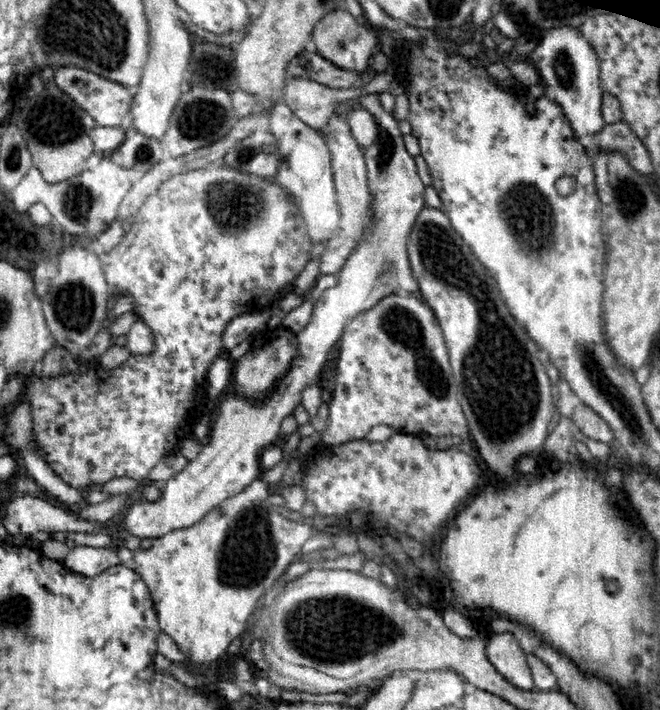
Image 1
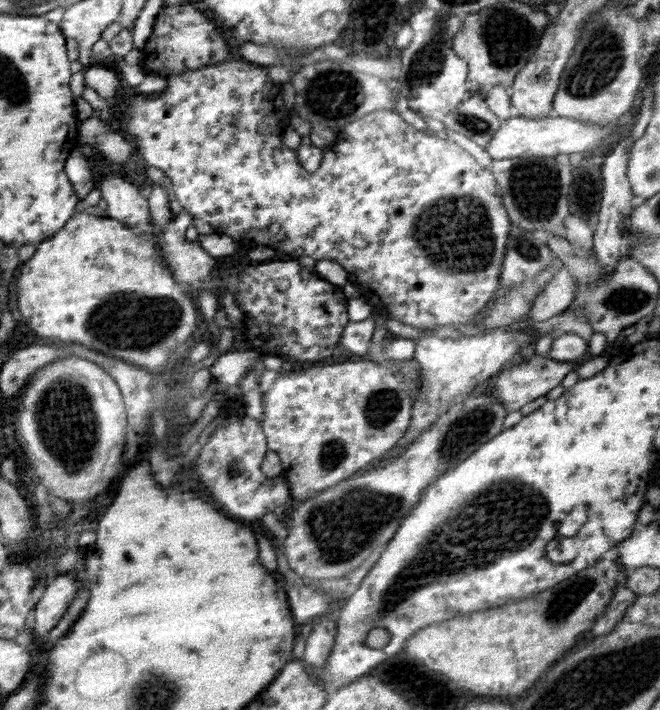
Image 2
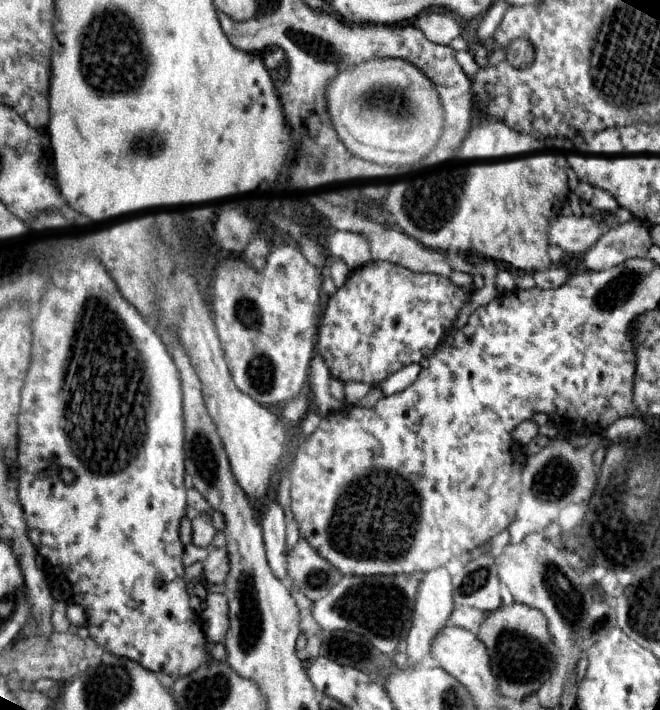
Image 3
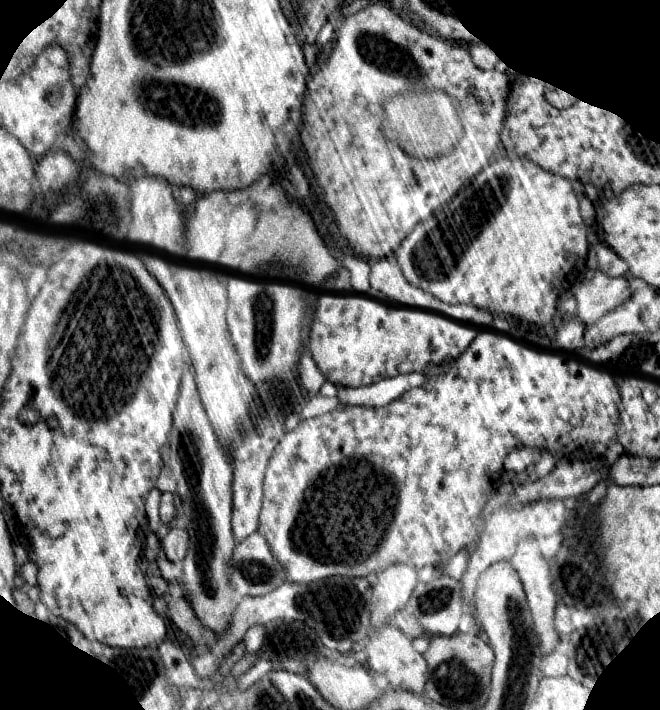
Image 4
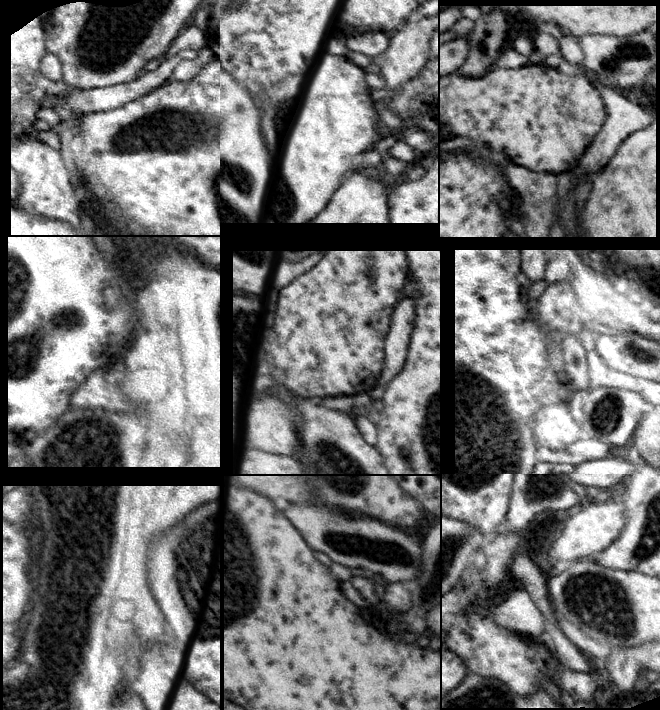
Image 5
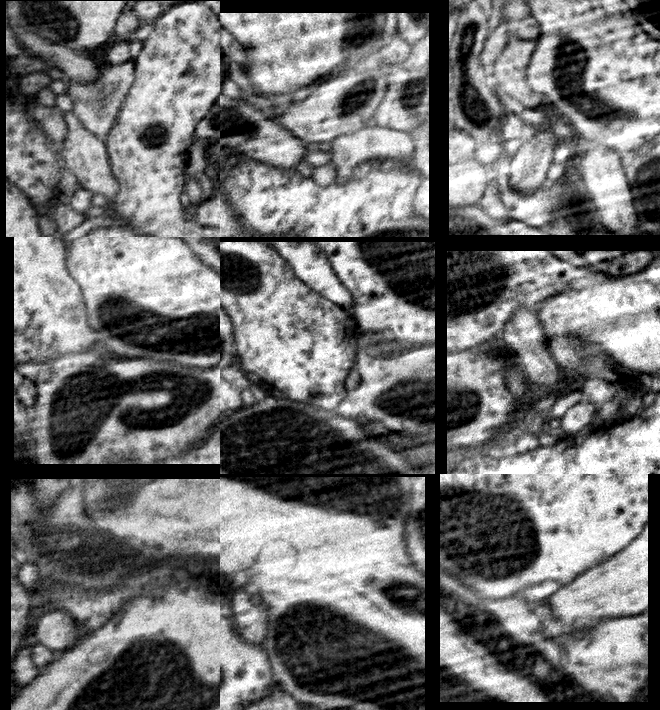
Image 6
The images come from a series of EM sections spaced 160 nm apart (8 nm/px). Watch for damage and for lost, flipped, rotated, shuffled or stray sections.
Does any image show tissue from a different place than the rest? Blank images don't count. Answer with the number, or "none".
none

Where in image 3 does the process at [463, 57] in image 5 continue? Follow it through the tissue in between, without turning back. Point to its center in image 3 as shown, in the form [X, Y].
[631, 240]

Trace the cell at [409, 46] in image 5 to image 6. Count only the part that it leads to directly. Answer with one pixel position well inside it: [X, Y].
[88, 156]

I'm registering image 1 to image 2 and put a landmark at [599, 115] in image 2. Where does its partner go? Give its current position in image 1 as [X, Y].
[153, 41]

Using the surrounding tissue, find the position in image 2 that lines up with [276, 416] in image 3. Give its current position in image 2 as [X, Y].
[415, 371]

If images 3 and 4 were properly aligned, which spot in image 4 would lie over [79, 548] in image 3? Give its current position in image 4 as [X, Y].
[51, 499]

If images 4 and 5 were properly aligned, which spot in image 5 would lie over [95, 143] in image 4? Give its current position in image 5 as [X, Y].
[30, 425]

